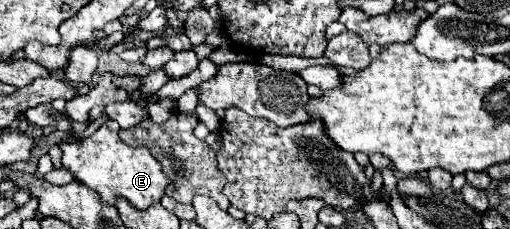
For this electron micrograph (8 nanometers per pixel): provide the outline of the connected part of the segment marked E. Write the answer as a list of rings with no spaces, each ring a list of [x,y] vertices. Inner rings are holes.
[[[108,120],[92,136],[76,142],[60,142],[62,166],[68,168],[76,180],[100,192],[102,202],[114,204],[116,196],[124,196],[136,208],[144,210],[150,204],[160,202],[168,186],[168,176],[164,176],[160,162],[148,152],[148,148],[132,148],[118,136],[118,124]]]

